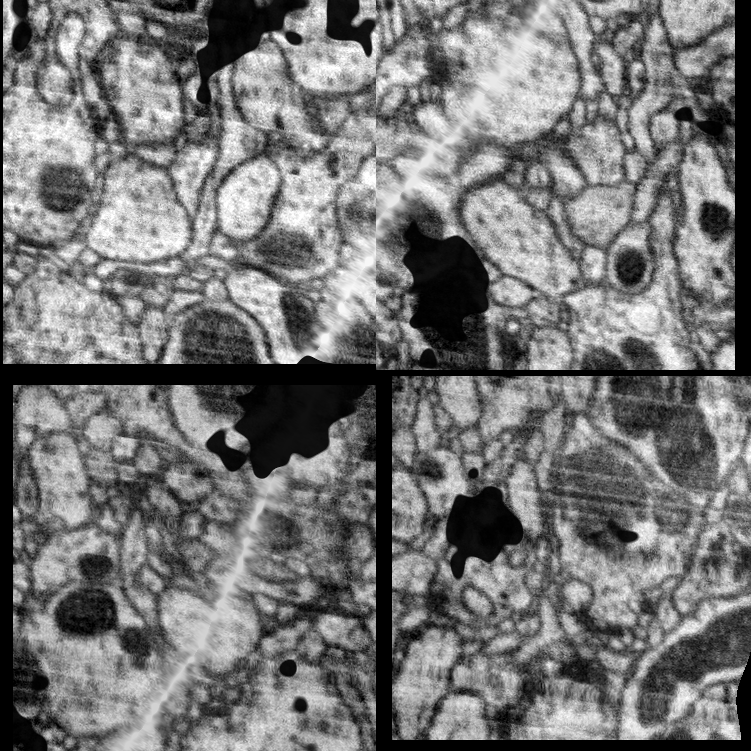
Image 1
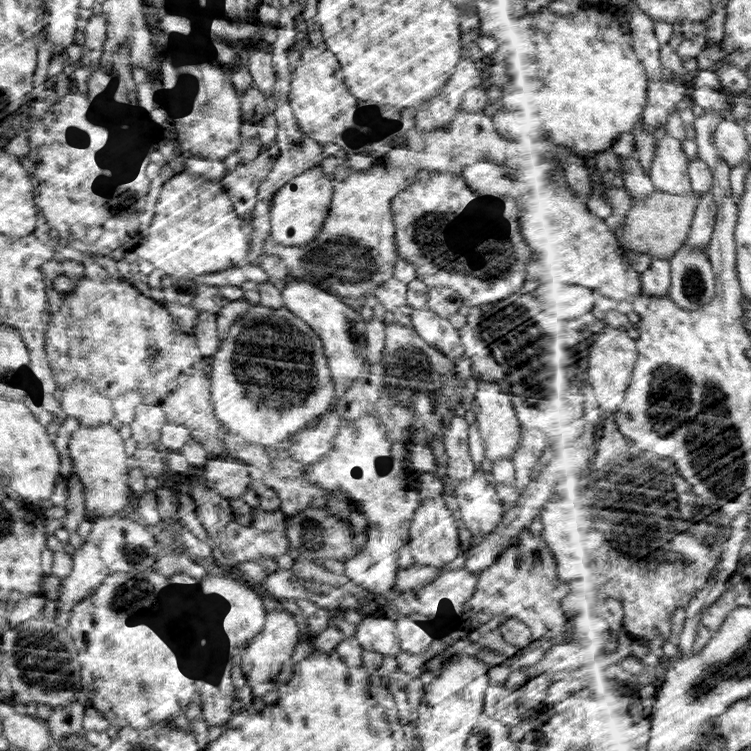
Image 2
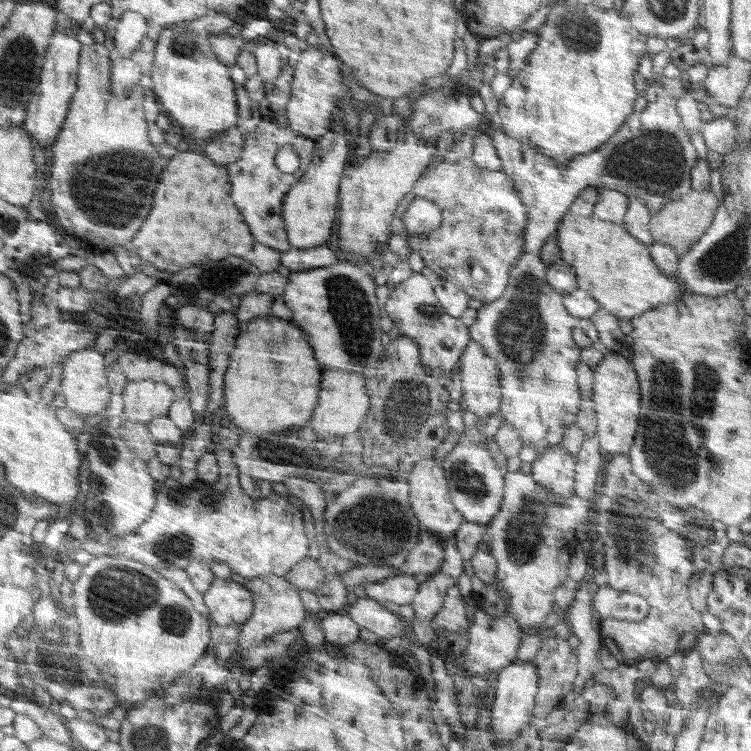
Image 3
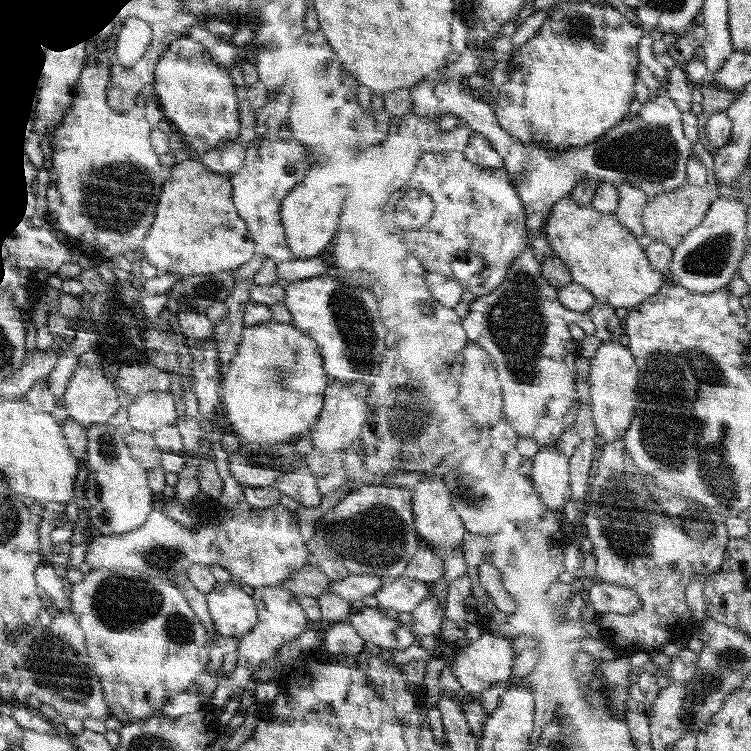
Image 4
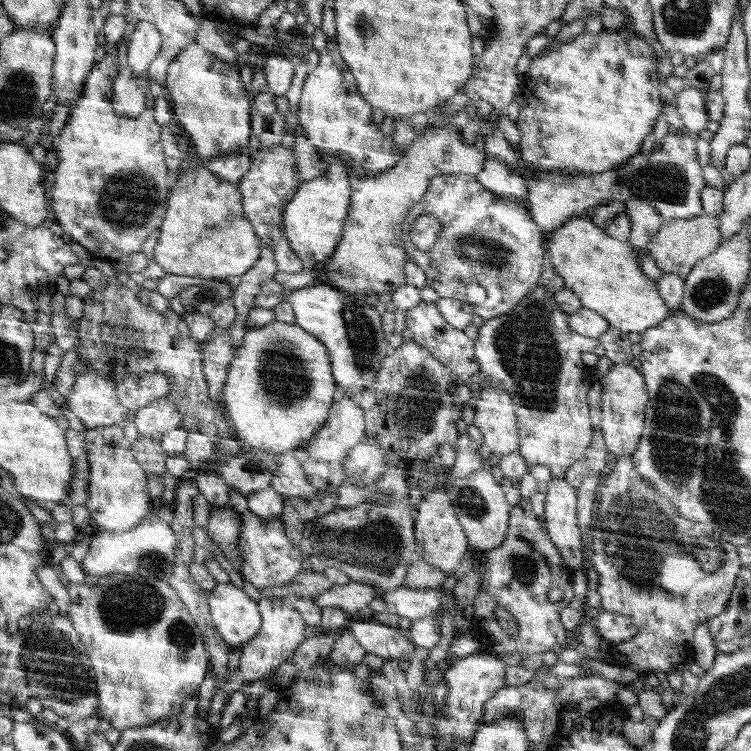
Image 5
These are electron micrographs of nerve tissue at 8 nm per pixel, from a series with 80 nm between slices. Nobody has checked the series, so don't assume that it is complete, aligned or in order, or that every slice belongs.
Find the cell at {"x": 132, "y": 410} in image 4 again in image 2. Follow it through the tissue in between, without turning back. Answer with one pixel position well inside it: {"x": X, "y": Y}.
{"x": 148, "y": 419}

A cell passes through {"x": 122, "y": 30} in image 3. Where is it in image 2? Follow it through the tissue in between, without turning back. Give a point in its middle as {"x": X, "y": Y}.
{"x": 91, "y": 171}

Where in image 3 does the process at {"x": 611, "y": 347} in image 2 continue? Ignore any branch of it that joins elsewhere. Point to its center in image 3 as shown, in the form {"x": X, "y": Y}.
{"x": 616, "y": 389}

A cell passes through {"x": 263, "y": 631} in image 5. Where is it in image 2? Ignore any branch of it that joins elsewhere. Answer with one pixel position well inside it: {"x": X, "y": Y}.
{"x": 275, "y": 644}

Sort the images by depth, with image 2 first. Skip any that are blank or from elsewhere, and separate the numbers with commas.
2, 1, 5, 4, 3

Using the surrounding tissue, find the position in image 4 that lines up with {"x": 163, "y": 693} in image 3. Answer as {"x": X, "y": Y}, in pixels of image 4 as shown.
{"x": 166, "y": 700}

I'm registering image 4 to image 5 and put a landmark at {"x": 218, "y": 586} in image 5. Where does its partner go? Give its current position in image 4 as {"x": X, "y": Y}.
{"x": 216, "y": 582}

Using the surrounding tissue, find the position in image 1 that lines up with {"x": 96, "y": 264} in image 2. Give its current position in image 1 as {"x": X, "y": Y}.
{"x": 40, "y": 254}

